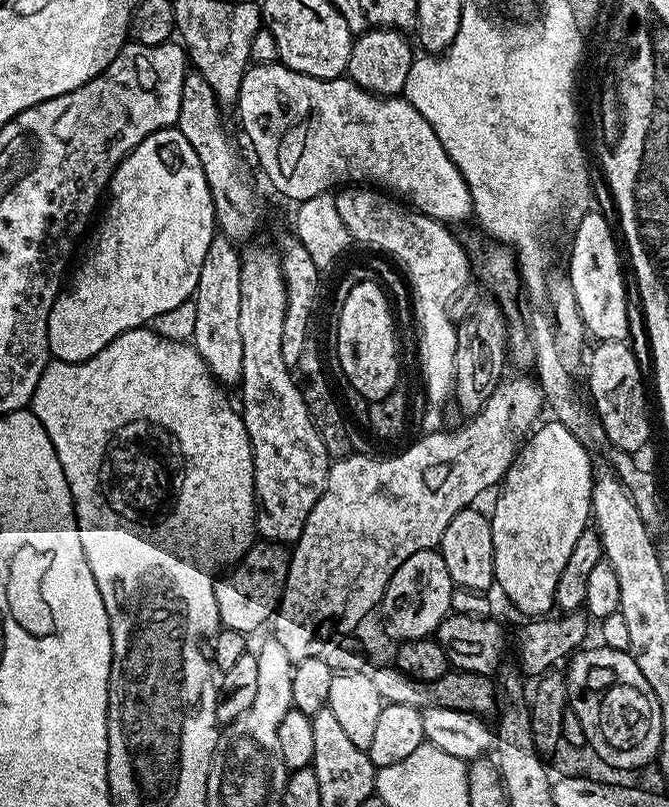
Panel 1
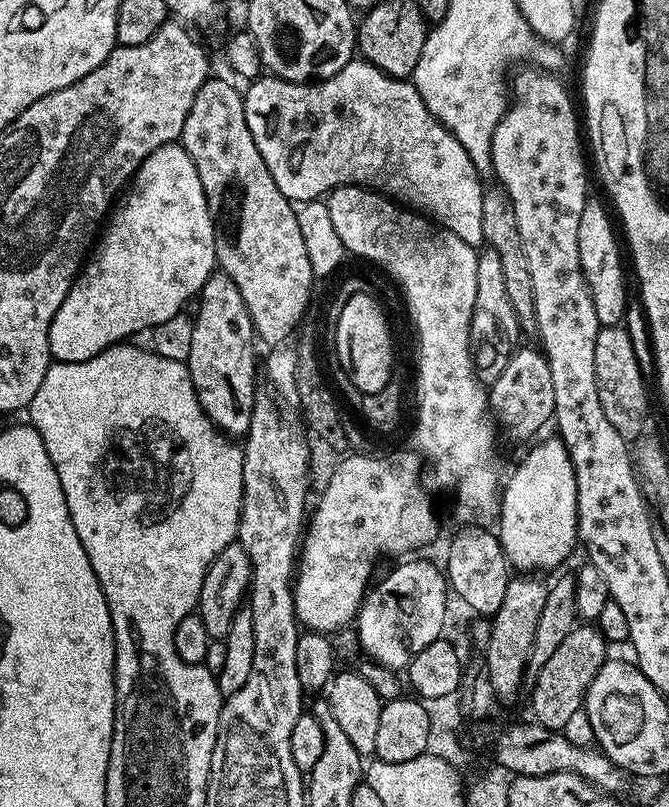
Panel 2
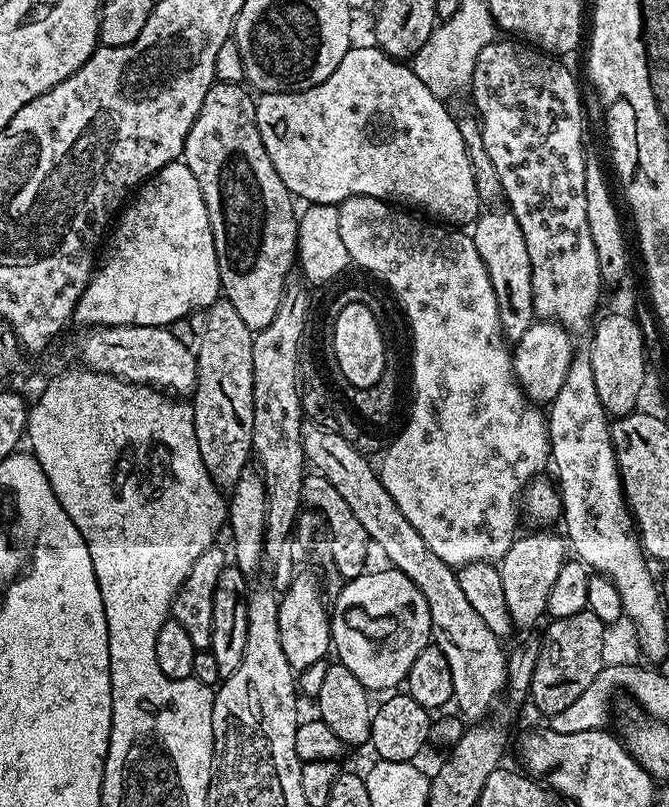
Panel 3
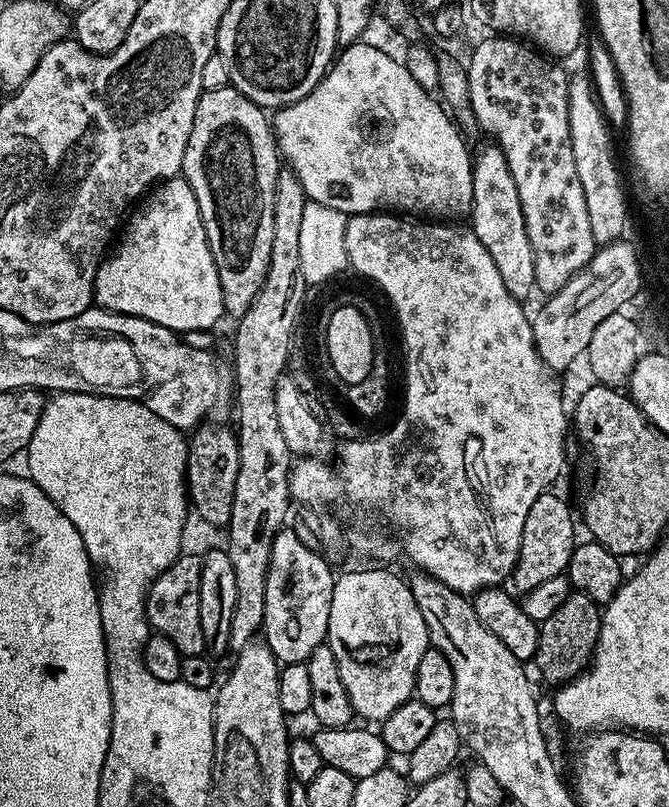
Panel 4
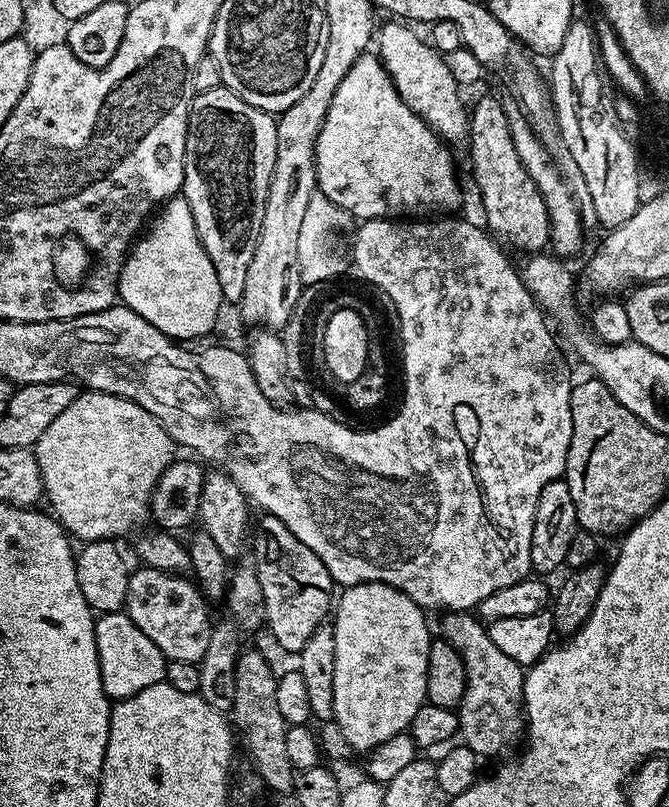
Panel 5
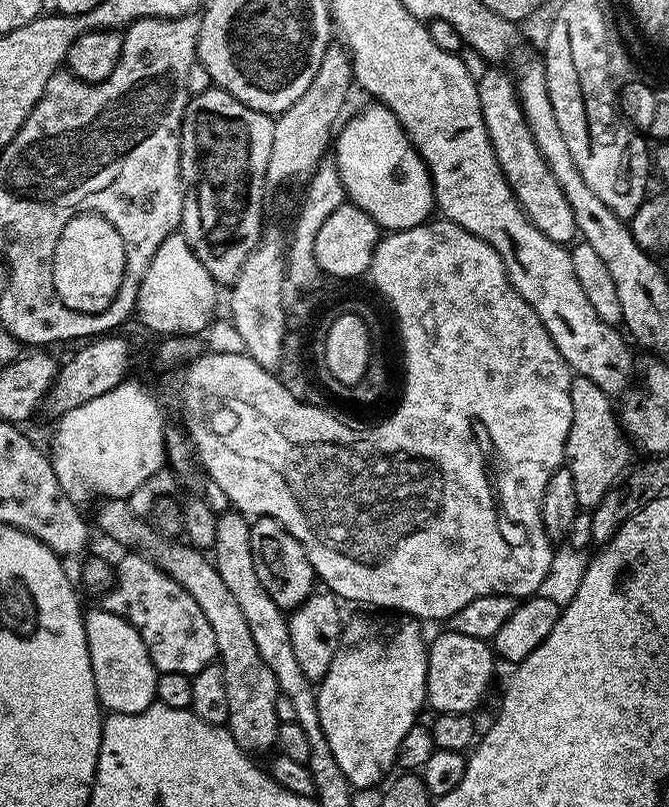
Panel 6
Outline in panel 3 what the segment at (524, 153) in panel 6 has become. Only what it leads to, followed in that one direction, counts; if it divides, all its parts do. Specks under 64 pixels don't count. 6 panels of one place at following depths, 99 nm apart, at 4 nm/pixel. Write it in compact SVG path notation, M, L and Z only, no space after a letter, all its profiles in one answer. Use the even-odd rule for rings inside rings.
M484 210L476 217L470 228L478 258L490 274L490 286L494 286L494 298L498 302L500 330L505 341L515 342L526 334L528 327L537 319L534 310L534 290L532 289L532 271L530 254L526 254L526 238L522 238L522 226L514 218L511 210Z

